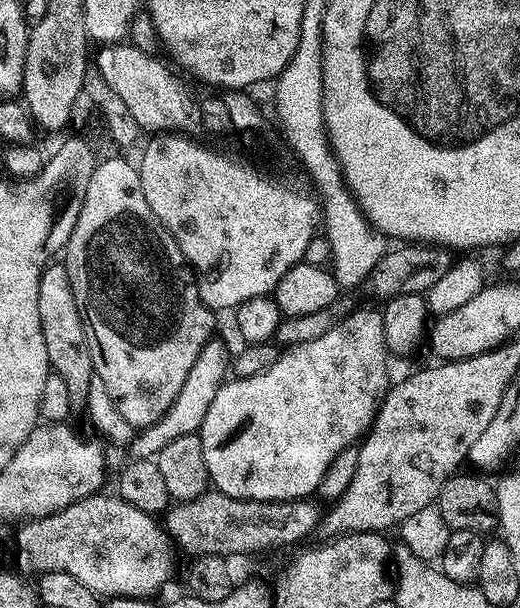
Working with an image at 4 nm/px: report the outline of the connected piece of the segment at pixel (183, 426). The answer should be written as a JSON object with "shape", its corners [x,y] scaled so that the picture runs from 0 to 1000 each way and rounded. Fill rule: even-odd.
{"shape":[[[419,558],[404,559],[385,577],[385,584],[377,584],[377,597],[369,597],[369,610],[362,610],[362,623],[354,623],[354,637],[346,637],[346,650],[338,650],[331,669],[323,669],[323,676],[315,676],[315,683],[300,689],[300,696],[260,711],[246,734],[248,750],[258,755],[296,755],[308,742],[315,742],[315,735],[323,735],[323,729],[331,729],[331,722],[346,722],[346,715],[381,712],[392,696],[392,683],[400,683],[400,669],[408,669],[408,656],[415,656],[415,643],[423,643],[444,607],[444,576],[435,576]]]}

